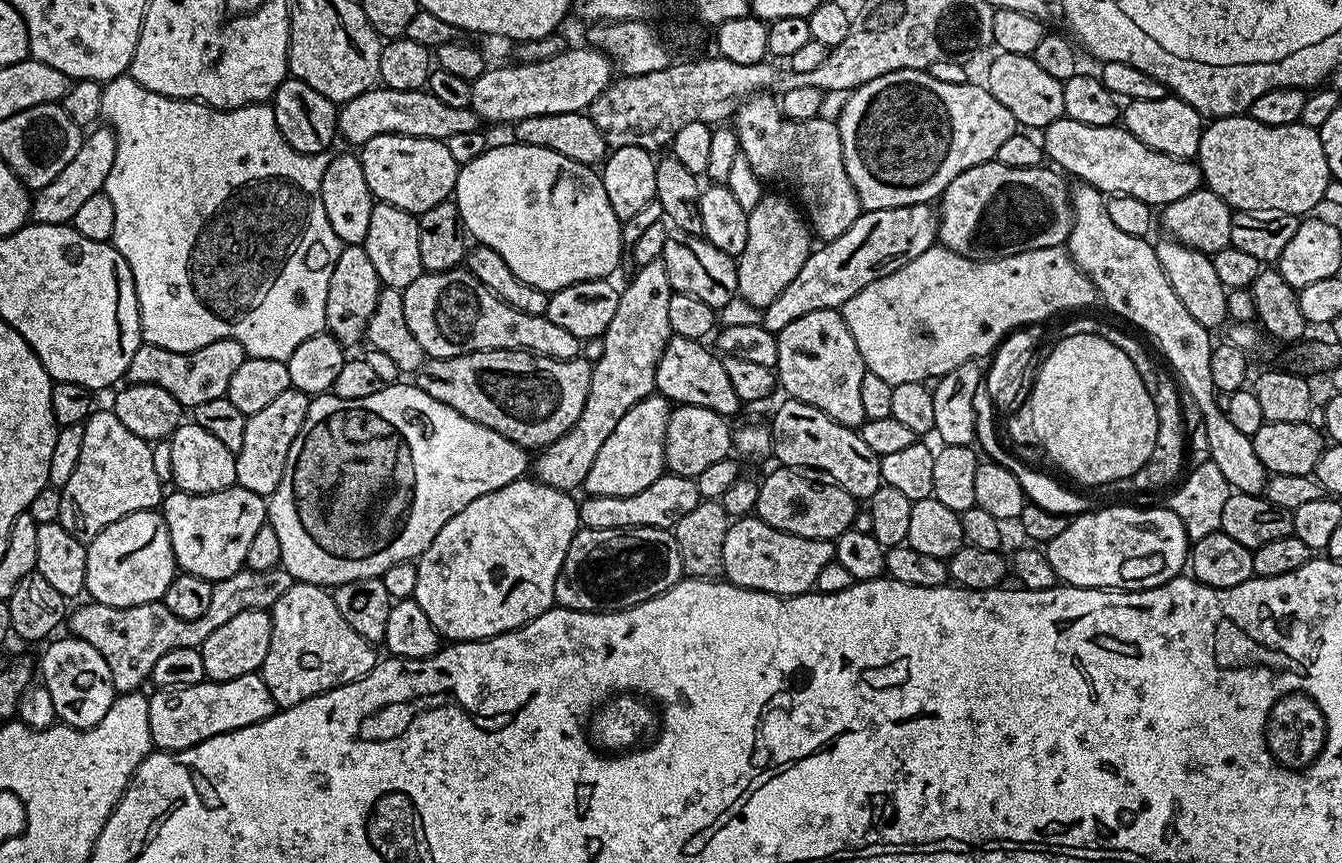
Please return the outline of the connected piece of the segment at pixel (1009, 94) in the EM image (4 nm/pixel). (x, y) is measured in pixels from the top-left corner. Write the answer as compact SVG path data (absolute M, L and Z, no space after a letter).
M1009 52L996 54L988 68L986 87L994 94L994 98L998 98L998 102L1002 102L1002 106L1006 106L1006 110L1010 110L1010 114L1014 114L1017 125L1025 129L1043 130L1064 116L1062 81L1050 78L1050 74L1046 74L1046 70L1042 70L1042 66L1038 66L1038 62L1034 62L1031 56Z

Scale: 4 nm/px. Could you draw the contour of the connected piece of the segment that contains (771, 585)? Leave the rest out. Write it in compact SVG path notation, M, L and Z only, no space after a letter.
M755 514L733 519L728 526L726 542L722 542L723 579L739 588L771 596L802 596L813 591L819 572L835 558L833 541L798 538L774 530L774 526L762 522Z

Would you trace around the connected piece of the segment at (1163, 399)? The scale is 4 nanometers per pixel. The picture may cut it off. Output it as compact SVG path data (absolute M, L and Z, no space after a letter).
M1116 328L1113 332L1110 330L1105 331L1103 335L1106 338L1106 342L1114 342L1114 346L1118 346L1118 350L1122 350L1126 354L1126 358L1130 358L1130 362L1134 362L1134 366L1138 370L1146 390L1150 390L1150 398L1154 402L1154 410L1158 414L1158 438L1154 438L1154 454L1150 454L1146 466L1142 466L1142 470L1138 470L1129 480L1117 480L1114 488L1115 491L1118 490L1120 492L1152 492L1155 488L1166 487L1167 484L1173 483L1172 485L1175 485L1185 471L1186 433L1184 430L1182 402L1180 401L1181 389L1178 387L1177 381L1167 371L1164 373L1160 369L1161 361L1155 355L1152 357L1131 336L1133 333L1131 331L1128 332L1123 332L1122 329Z

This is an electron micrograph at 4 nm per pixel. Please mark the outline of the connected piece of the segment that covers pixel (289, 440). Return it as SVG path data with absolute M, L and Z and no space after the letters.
M294 387L287 388L278 394L278 398L274 398L274 402L258 410L258 414L247 417L242 450L235 453L236 484L239 487L265 498L271 498L274 490L278 490L278 482L282 482L282 470L286 470L286 454L290 454L290 446L294 446L298 430L302 430L309 399L308 393Z

